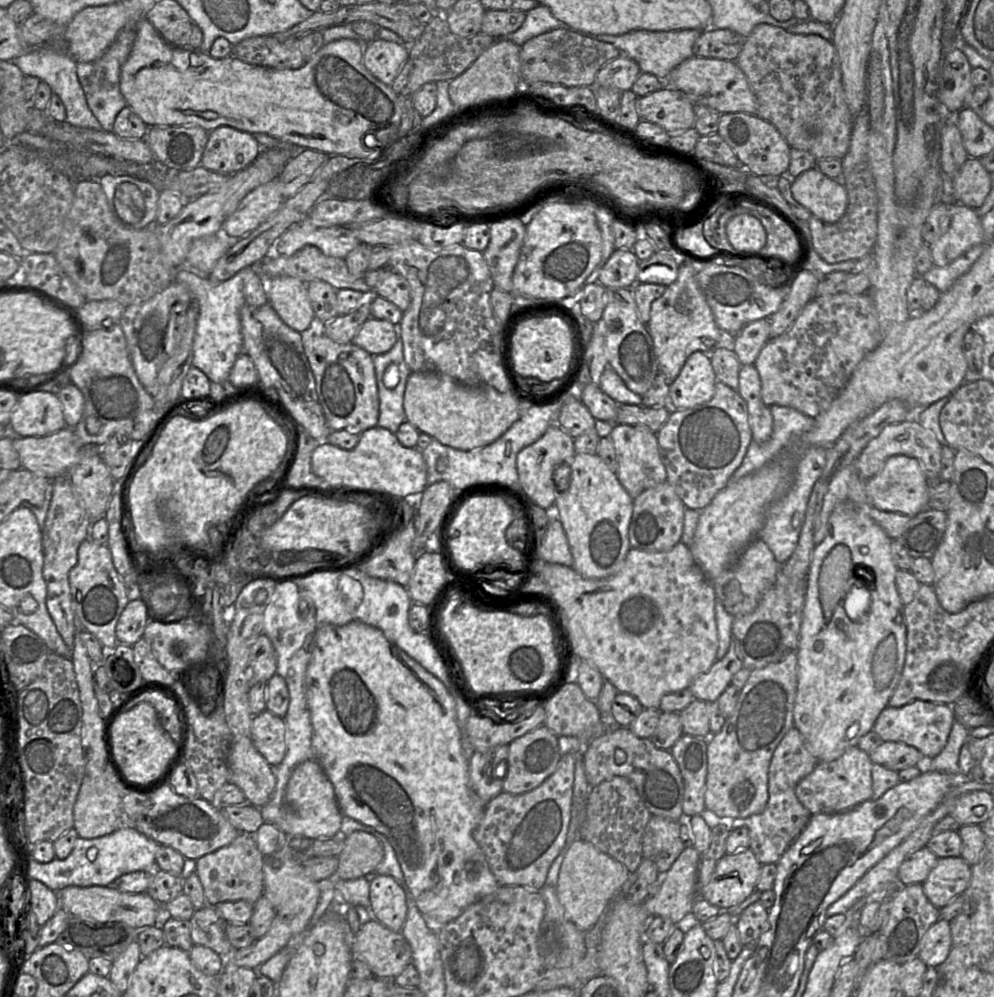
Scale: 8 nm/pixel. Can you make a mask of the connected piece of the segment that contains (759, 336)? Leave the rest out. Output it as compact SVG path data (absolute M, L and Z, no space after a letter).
M762 318L746 325L734 336L733 350L742 366L754 364L761 349L770 340L770 323Z

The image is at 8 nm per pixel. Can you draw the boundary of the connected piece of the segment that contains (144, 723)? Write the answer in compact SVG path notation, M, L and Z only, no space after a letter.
M140 702L122 713L112 725L114 756L126 777L146 783L156 778L174 754L176 744L162 727L154 707L148 702Z

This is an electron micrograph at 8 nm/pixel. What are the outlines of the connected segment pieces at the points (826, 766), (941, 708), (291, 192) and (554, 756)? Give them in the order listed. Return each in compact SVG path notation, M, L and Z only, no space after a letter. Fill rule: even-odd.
M857 746L851 747L834 761L818 762L814 770L798 783L795 794L812 815L838 814L850 810L871 800L872 766L869 754Z
M915 700L899 708L887 706L878 716L873 730L884 742L901 742L916 748L927 761L942 752L954 722L952 705Z
M305 148L299 155L290 159L278 176L280 192L284 199L293 197L318 172L331 157L326 153Z
M545 725L514 739L509 743L508 771L503 782L503 791L510 794L522 794L533 790L555 771L560 758L558 736Z

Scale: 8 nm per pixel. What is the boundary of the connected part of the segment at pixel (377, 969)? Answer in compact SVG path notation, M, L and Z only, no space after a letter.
M376 920L363 924L356 936L352 937L351 951L355 958L362 959L368 965L372 976L382 980L393 981L408 964L412 963L411 946L402 933L395 932Z

